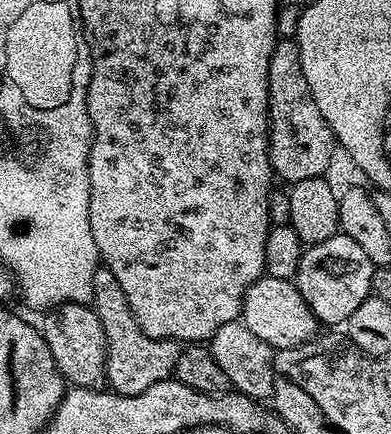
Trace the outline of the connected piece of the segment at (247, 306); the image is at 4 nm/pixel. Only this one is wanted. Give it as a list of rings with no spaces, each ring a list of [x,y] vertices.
[[[266,274],[253,282],[253,286],[249,286],[249,290],[243,295],[241,323],[253,330],[253,334],[257,334],[257,338],[261,338],[261,342],[268,344],[272,350],[296,348],[315,339],[321,332],[319,319],[313,314],[313,310],[309,310],[295,283]]]

